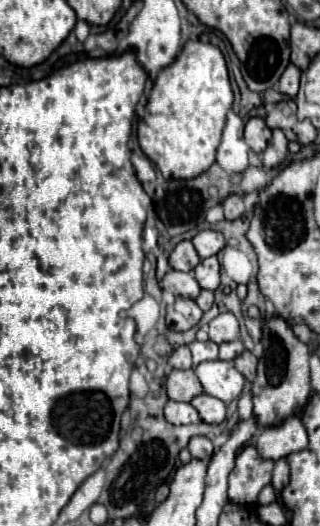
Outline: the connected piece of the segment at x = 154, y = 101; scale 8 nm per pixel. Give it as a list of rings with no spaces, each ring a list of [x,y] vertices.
[[[188,40],[178,58],[166,66],[148,96],[146,114],[138,120],[138,144],[164,178],[188,180],[214,164],[226,114],[232,108],[232,86],[222,52],[208,42]]]

